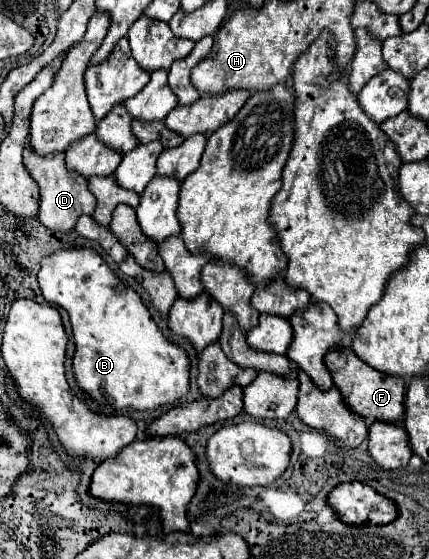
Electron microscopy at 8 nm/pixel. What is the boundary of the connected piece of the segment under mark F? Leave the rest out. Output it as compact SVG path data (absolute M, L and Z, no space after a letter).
M350 348L338 350L338 352L330 350L324 356L324 362L334 380L334 386L342 394L344 404L352 412L356 412L364 418L374 418L374 420L382 420L382 422L392 422L392 424L402 422L402 414L404 414L404 380L402 378L378 374L378 370L368 368L368 364L364 364Z

